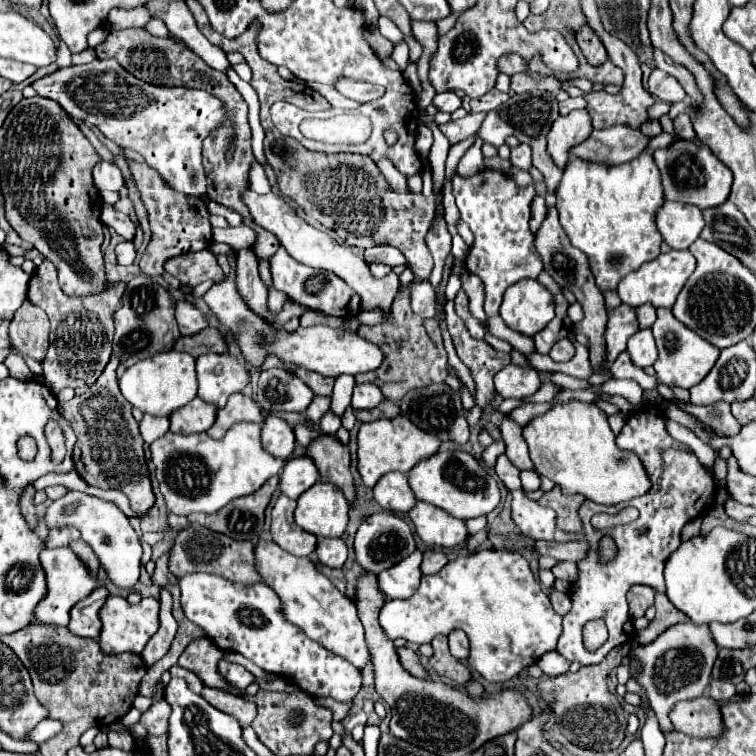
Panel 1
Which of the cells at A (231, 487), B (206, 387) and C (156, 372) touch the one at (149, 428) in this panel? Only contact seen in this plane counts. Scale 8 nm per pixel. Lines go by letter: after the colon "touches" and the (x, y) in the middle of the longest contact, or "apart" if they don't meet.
A: touches (160, 437)
B: apart
C: touches (155, 415)

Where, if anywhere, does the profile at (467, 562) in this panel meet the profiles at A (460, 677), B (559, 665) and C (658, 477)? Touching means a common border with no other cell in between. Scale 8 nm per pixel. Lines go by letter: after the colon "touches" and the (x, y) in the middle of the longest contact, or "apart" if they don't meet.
A: touches (438, 636)
B: touches (544, 653)
C: touches (560, 633)

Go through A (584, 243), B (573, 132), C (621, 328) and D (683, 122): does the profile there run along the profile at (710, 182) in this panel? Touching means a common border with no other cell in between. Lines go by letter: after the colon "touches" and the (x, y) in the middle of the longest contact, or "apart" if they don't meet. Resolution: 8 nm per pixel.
A: touches (660, 175)
B: apart
C: apart
D: touches (684, 139)

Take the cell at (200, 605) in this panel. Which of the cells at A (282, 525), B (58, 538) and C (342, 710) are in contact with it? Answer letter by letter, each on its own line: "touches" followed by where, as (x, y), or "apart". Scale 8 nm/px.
A: apart
B: apart
C: touches (333, 698)

